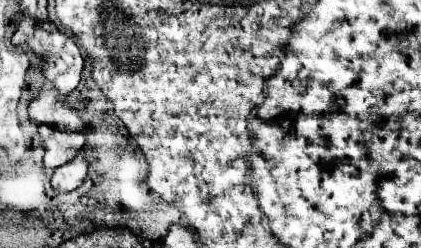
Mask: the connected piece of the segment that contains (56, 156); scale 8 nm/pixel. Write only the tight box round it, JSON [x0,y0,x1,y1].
[38,128,86,172]

